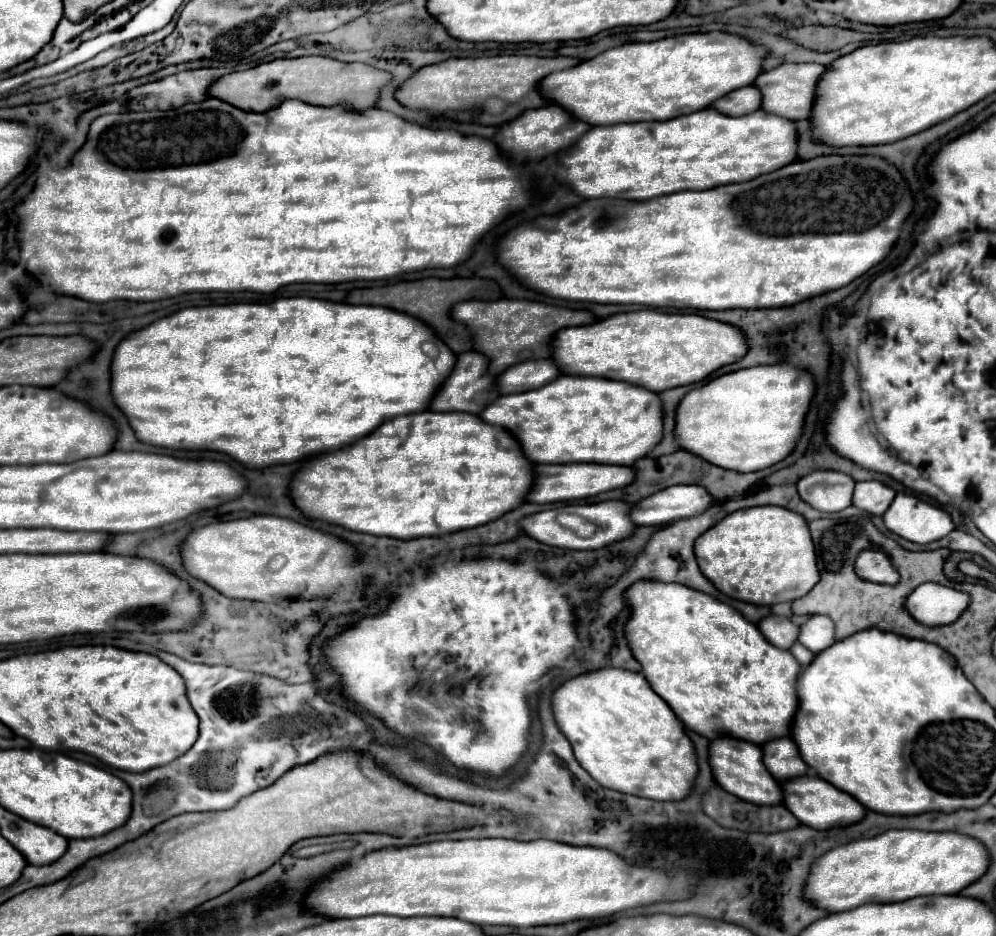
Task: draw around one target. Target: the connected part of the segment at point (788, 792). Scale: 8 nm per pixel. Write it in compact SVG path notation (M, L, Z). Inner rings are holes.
M816 775L784 781L782 789L786 809L790 809L802 825L810 825L812 829L834 829L834 825L854 825L854 821L862 821L862 817L866 815L866 809L852 795L836 789L834 785L822 781Z

